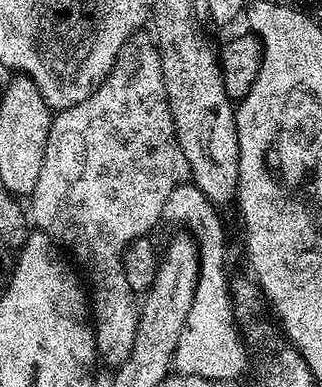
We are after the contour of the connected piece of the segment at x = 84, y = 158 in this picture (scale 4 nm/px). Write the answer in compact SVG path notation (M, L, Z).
M141 36L129 38L128 43L119 51L112 71L87 100L75 103L75 107L62 109L54 116L53 126L47 135L43 167L39 167L39 183L35 183L35 191L31 195L32 224L34 221L37 224L34 226L40 232L56 241L83 273L85 268L84 276L91 294L97 356L109 367L123 364L127 355L131 355L141 315L138 294L134 293L131 283L127 283L125 248L135 239L150 236L154 232L152 229L162 224L165 205L174 185L179 181L177 136L167 99L167 87L163 83L159 51L148 36Z

